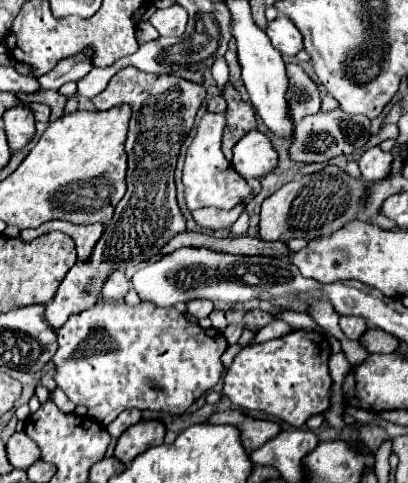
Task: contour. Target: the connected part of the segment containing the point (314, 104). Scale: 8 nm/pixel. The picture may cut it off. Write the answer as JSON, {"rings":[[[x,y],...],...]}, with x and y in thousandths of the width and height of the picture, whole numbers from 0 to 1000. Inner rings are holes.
{"rings":[[[723,130],[703,135],[708,176],[703,205],[713,209],[713,234],[723,251],[738,251],[752,238],[772,238],[787,226],[787,197],[777,176],[762,168],[762,159]]]}

